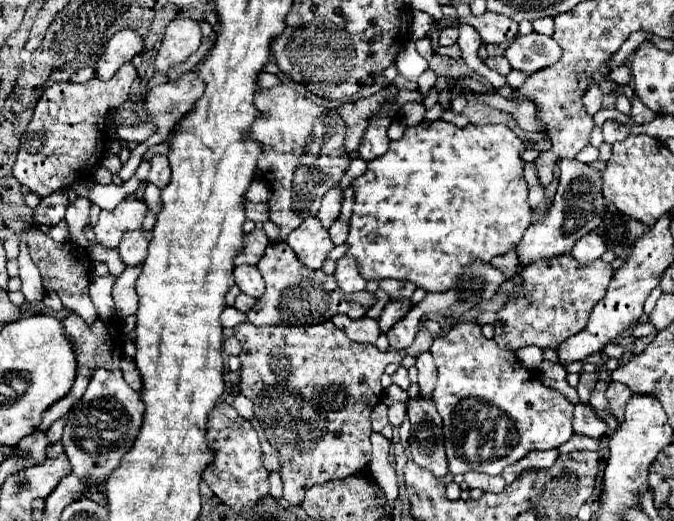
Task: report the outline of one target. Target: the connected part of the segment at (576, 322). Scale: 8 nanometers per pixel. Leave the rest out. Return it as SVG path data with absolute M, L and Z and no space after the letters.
M571 254L531 262L523 266L521 272L523 292L511 298L497 312L499 320L495 324L495 342L505 350L519 350L529 344L539 348L557 348L563 340L585 328L589 312L605 296L613 276L611 264L605 264L603 260L579 264Z

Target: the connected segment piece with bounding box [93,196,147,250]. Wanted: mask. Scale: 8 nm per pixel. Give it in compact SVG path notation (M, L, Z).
M135 196L123 198L123 202L119 202L115 210L101 210L99 222L93 226L97 244L111 250L117 248L125 232L141 228L145 214L147 214L145 200L139 200Z

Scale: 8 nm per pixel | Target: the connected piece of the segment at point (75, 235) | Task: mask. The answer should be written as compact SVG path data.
M77 198L75 202L71 202L67 206L67 214L65 220L69 224L69 232L71 232L71 240L79 246L87 246L87 238L83 236L83 228L89 222L89 210L91 210L91 200L89 198Z

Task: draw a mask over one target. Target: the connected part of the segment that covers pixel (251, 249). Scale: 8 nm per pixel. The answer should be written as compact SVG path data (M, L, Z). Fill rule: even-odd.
M253 230L249 234L245 234L243 238L243 250L239 252L239 256L235 258L235 264L257 264L261 260L261 254L265 252L265 246L269 244L269 238L263 230Z

